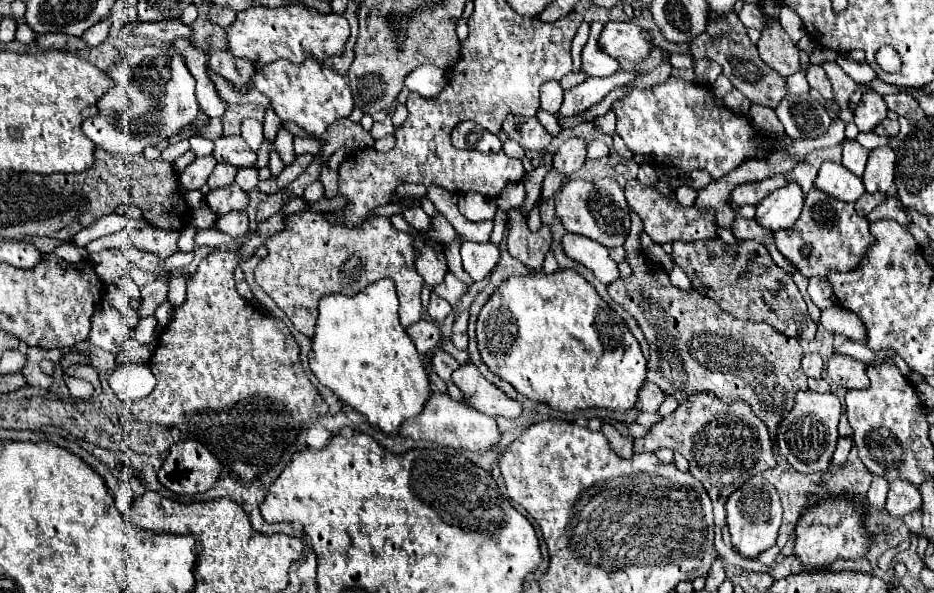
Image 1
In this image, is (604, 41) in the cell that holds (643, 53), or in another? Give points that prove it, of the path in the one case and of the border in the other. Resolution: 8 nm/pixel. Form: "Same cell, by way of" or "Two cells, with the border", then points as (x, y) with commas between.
Same cell, by way of (631, 43), (618, 41)

